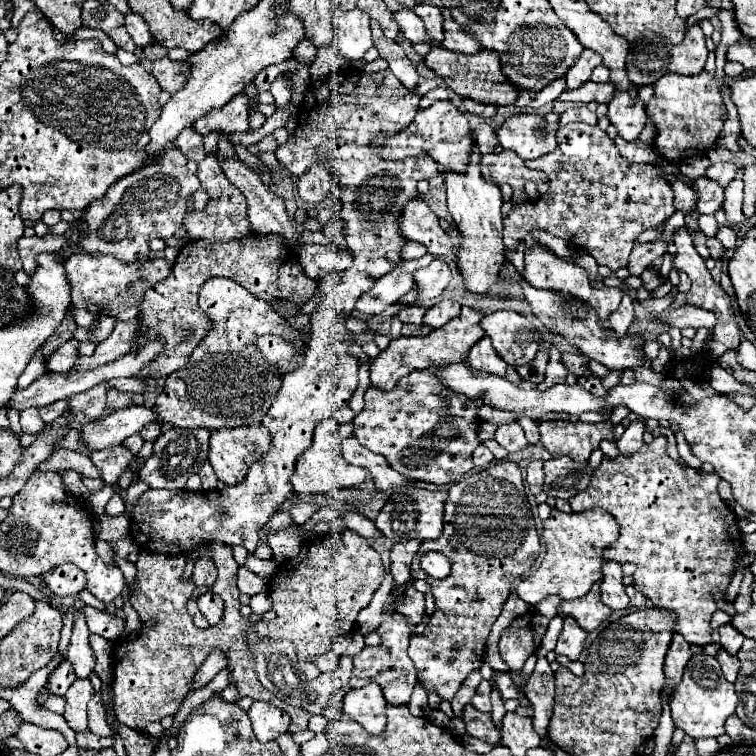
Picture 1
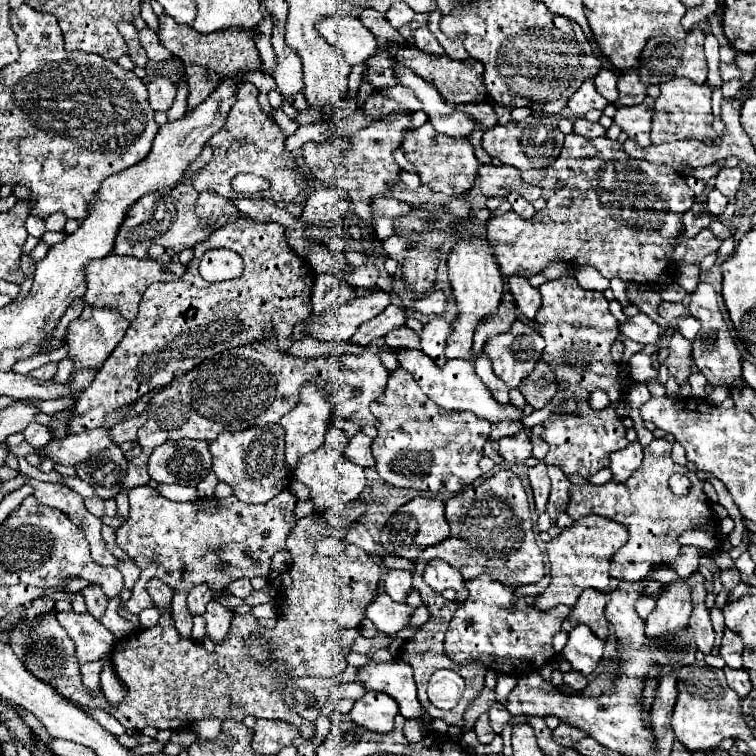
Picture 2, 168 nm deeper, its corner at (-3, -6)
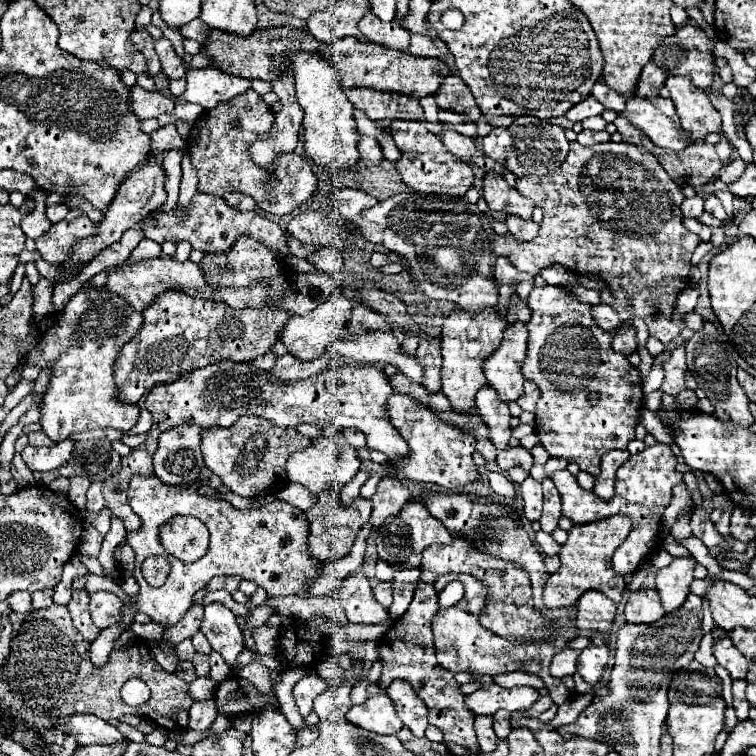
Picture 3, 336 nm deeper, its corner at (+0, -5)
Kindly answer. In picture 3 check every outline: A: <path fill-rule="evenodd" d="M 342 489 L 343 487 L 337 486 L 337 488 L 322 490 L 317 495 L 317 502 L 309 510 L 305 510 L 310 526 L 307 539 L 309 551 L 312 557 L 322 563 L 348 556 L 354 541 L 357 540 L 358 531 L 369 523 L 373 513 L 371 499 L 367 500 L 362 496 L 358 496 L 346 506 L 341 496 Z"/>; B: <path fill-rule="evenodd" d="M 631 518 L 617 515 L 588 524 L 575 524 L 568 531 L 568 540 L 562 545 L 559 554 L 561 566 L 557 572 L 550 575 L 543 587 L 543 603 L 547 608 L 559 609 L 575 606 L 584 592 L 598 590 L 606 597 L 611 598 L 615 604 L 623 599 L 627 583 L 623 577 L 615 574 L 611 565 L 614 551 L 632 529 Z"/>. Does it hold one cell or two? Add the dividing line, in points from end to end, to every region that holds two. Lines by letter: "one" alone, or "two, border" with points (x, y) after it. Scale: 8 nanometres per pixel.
A: one
B: one

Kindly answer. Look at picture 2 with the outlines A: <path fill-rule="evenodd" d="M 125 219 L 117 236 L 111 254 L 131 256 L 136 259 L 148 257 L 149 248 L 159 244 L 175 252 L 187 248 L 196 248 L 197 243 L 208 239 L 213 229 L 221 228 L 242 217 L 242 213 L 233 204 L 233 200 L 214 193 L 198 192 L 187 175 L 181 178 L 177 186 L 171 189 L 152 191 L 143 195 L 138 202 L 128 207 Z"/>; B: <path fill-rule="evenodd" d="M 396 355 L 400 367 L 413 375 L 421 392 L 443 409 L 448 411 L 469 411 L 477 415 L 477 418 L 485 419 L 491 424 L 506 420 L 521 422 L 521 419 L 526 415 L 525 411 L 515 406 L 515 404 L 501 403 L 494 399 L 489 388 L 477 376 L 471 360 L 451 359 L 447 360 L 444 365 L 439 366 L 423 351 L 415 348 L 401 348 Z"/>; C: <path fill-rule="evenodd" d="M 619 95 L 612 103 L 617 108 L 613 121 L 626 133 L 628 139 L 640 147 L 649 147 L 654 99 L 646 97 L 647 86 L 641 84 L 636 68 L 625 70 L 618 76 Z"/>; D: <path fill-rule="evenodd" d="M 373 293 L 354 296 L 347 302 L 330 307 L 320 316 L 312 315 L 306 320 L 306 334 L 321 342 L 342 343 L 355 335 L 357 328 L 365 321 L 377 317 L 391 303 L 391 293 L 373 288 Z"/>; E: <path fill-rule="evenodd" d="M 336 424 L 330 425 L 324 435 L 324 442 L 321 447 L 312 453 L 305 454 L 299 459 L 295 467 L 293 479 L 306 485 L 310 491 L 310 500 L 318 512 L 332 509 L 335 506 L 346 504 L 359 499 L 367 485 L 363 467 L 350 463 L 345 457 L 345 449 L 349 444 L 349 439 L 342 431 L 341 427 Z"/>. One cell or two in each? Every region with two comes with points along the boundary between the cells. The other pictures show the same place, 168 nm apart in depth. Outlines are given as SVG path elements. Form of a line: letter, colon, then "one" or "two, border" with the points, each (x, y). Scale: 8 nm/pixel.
A: two, border (199, 192), (194, 206), (195, 216), (203, 227), (210, 227), (212, 229)
B: one
C: two, border (646, 98), (636, 104), (623, 105), (617, 108)
D: one
E: one

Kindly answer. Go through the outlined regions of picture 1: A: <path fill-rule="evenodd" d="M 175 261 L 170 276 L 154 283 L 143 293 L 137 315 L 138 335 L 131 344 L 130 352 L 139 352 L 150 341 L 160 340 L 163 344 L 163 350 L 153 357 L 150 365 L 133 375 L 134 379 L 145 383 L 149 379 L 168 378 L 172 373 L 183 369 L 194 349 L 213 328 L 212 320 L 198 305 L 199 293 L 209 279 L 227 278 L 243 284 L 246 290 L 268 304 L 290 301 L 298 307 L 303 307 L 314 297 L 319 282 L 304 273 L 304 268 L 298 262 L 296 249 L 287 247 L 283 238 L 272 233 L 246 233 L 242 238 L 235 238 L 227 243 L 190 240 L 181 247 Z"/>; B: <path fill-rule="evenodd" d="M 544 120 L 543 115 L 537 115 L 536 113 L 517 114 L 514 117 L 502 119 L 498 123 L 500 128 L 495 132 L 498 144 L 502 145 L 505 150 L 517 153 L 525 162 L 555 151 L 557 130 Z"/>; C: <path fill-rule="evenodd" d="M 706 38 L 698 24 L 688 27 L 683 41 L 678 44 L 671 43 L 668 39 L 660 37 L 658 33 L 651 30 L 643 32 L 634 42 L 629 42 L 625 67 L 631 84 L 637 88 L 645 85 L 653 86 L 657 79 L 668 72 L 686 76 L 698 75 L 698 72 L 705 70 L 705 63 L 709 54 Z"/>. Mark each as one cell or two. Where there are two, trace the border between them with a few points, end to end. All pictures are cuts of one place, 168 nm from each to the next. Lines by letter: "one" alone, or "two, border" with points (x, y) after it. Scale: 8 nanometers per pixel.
A: one
B: one
C: one

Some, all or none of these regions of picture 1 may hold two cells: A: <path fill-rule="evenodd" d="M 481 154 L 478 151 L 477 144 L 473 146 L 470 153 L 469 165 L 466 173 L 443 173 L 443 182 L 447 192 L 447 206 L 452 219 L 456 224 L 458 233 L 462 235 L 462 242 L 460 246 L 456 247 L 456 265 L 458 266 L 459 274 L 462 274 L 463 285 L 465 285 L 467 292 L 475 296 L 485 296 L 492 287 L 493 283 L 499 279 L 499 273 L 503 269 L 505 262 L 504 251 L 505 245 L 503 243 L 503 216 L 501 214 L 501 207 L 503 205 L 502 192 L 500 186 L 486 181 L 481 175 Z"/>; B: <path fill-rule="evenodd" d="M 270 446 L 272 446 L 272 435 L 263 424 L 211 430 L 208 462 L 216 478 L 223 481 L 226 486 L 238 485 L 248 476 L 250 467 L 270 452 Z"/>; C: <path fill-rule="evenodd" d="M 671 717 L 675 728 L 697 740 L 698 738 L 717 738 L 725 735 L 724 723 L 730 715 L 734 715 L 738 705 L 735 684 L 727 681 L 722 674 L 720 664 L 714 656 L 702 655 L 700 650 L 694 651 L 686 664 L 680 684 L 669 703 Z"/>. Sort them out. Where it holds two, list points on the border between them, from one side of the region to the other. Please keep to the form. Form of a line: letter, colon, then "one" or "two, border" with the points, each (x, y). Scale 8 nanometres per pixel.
A: one
B: one
C: one

